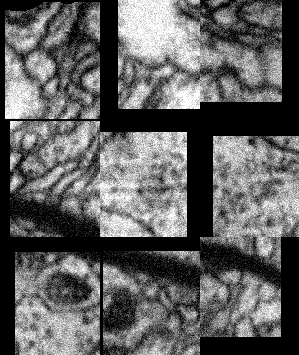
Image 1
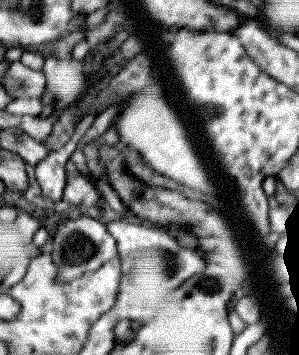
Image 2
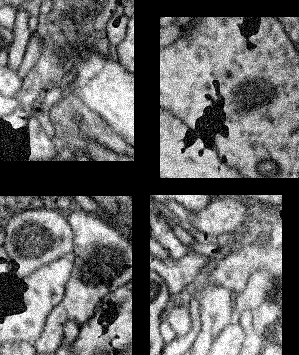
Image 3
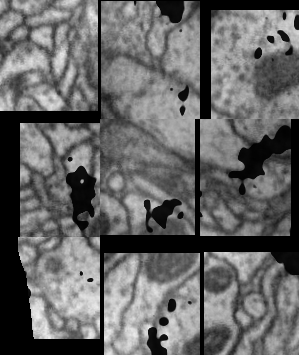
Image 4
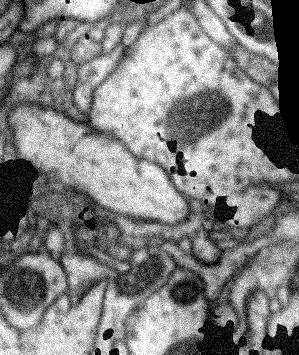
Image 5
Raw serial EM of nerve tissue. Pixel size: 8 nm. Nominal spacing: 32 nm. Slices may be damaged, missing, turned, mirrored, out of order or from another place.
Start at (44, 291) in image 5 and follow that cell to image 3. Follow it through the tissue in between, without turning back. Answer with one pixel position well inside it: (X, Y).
(37, 238)

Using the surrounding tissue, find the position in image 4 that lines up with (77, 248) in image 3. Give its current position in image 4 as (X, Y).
(134, 227)

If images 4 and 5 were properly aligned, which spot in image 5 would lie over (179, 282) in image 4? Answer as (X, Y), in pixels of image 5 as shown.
(148, 296)

